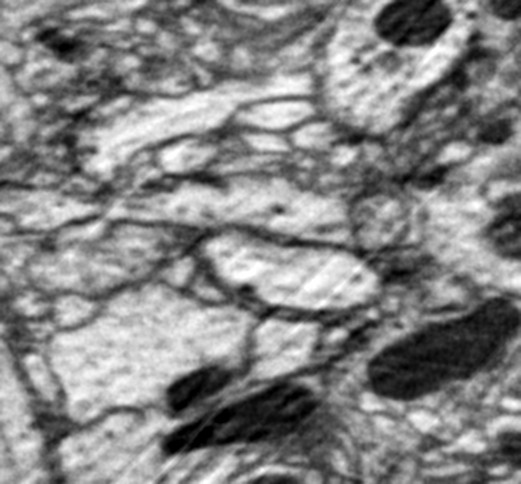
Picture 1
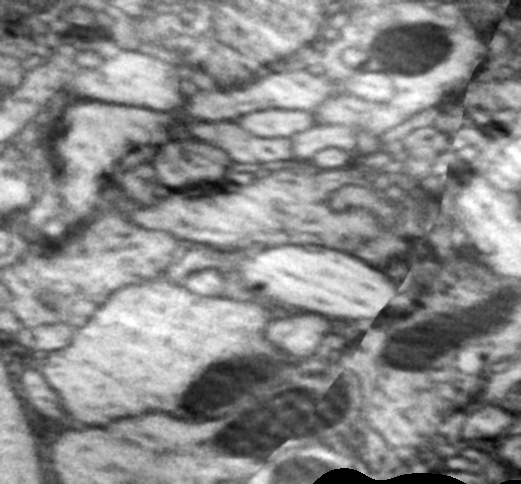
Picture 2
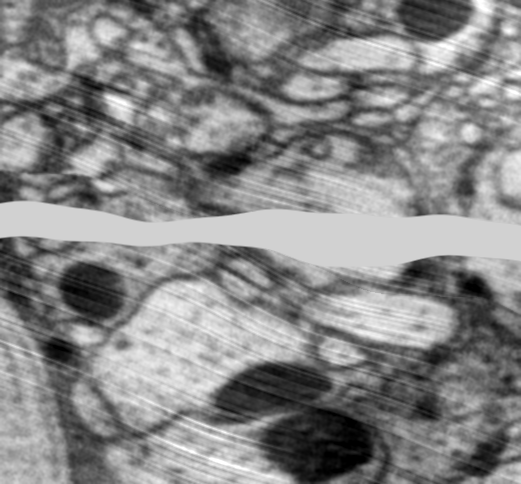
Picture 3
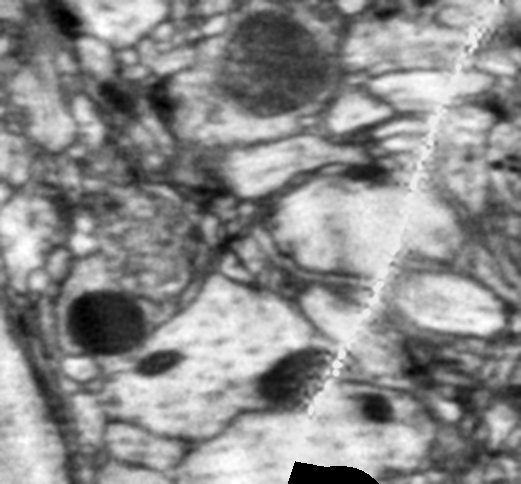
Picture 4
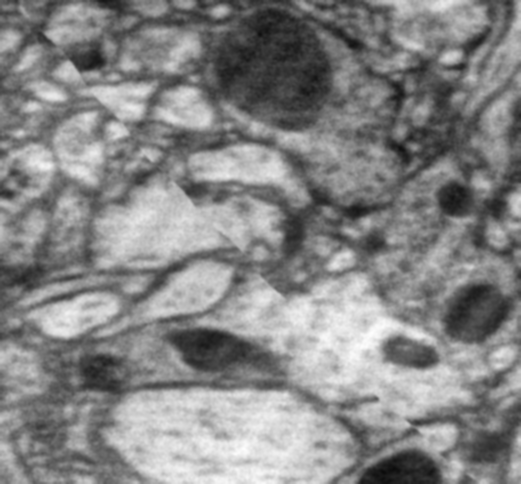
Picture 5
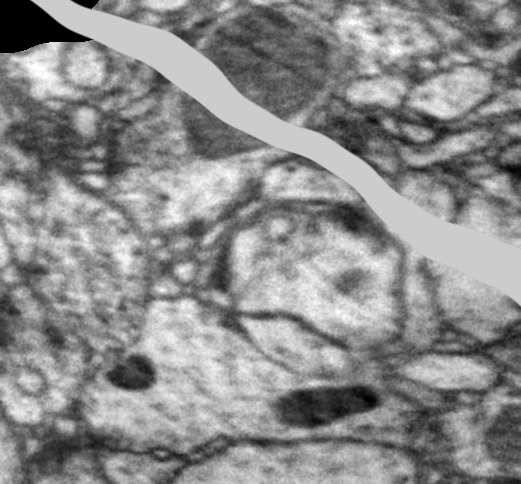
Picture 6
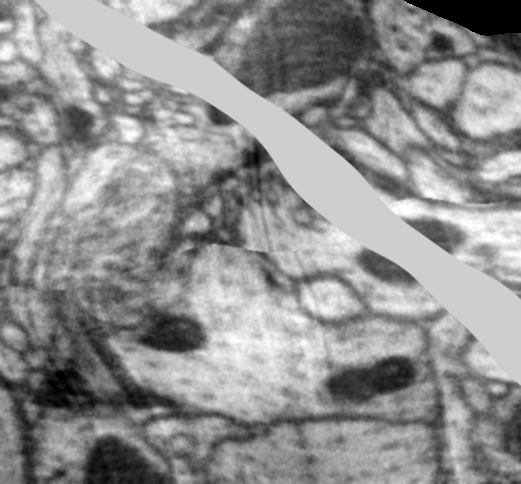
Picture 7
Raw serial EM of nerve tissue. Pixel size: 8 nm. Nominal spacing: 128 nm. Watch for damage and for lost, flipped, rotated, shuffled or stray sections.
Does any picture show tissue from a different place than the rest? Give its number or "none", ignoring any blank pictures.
none

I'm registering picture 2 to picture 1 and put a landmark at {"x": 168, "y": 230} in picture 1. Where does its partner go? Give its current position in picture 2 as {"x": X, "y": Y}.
{"x": 163, "y": 244}

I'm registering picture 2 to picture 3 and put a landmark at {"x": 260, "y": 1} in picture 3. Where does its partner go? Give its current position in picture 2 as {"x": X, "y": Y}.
{"x": 246, "y": 38}

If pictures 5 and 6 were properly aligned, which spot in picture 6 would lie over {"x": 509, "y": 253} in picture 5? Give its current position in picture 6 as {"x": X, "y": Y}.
{"x": 11, "y": 277}

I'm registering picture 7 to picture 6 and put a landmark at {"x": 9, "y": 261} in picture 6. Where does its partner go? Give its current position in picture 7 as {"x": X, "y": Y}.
{"x": 30, "y": 205}

